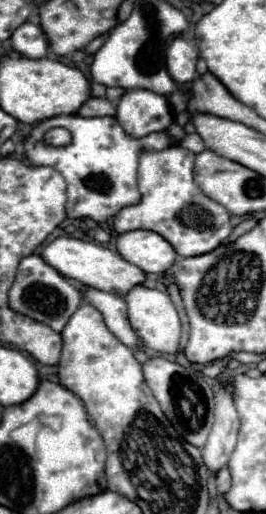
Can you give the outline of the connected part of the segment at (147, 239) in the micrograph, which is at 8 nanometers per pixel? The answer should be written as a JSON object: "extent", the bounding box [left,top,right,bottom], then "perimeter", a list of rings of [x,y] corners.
{"extent":[117,231,177,273],"perimeter":[[[127,231],[119,235],[117,251],[145,273],[165,273],[177,259],[171,243],[155,231]]]}

